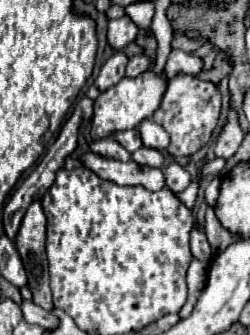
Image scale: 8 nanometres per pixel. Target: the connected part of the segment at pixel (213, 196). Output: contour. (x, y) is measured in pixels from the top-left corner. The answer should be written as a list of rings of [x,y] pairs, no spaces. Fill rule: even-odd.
[[[215,178],[215,180],[211,180],[211,184],[205,188],[205,200],[207,200],[209,206],[215,206],[215,202],[217,202],[217,196],[219,196],[219,184],[221,184],[221,180]]]

